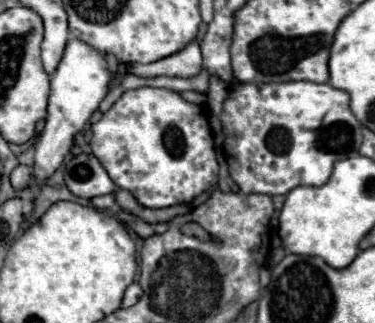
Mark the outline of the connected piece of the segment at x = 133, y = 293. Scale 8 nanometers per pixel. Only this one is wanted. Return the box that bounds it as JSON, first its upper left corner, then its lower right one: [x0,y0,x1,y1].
[122,283,142,307]

